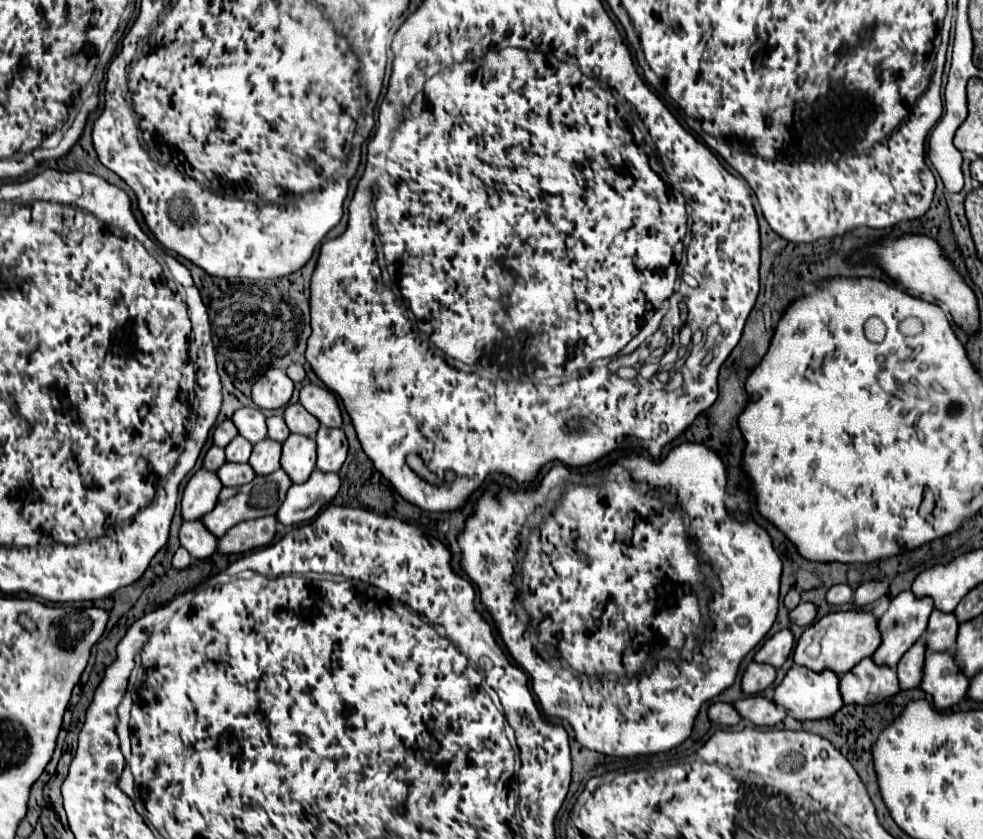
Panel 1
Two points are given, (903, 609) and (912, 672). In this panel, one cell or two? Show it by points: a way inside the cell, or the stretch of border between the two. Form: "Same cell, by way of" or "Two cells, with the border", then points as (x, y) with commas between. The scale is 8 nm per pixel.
Two cells, with the border (896, 669), (905, 652), (910, 650), (917, 640), (922, 639)

